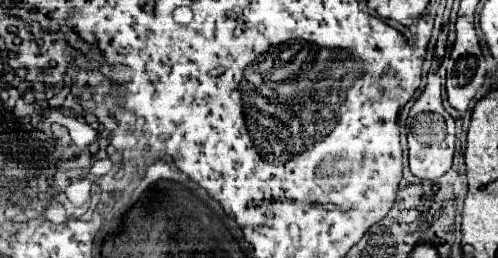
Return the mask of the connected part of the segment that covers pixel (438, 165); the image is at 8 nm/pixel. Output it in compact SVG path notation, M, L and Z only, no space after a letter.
M425 85L419 99L413 103L407 117L407 145L409 145L409 167L419 179L439 179L451 169L455 153L455 121L443 109L441 85Z

